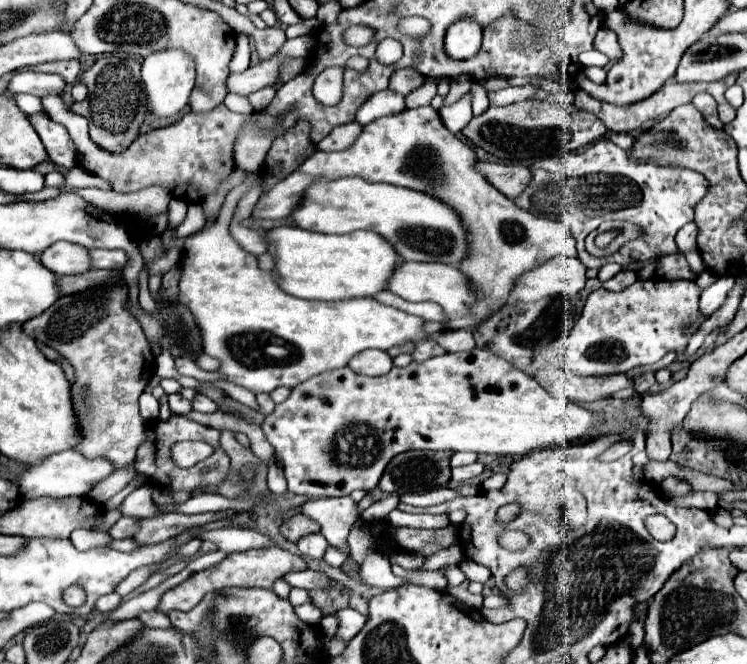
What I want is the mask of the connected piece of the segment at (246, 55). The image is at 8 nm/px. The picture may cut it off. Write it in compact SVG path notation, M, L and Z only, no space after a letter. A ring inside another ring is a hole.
M238 33L236 38L236 49L229 64L232 73L242 72L250 65L250 46L248 36Z

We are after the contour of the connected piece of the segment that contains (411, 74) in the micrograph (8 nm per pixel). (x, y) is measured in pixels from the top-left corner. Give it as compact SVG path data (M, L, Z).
M403 68L403 70L397 70L397 72L391 76L389 90L393 90L393 92L399 92L399 94L407 96L409 92L417 90L423 82L425 82L425 76L423 76L423 74L419 74L417 70Z

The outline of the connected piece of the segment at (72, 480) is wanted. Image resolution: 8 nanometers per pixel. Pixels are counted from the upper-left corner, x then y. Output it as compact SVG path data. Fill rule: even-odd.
M65 450L59 454L53 454L51 458L43 460L37 466L27 466L27 470L19 476L19 492L25 500L39 498L39 496L87 496L97 482L113 474L115 466L107 458L85 458L77 450Z

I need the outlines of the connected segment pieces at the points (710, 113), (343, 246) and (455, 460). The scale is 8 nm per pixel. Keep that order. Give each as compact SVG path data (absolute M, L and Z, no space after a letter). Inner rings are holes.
M701 92L701 94L697 94L697 96L693 98L693 106L695 106L699 112L703 112L705 118L707 118L709 122L713 122L717 128L723 128L723 124L721 124L719 118L717 118L717 102L713 100L713 96Z
M281 226L267 232L269 240L269 254L275 258L275 272L281 276L279 284L283 290L297 298L307 300L347 300L347 298L369 298L375 296L379 290L385 290L391 274L399 266L401 258L395 252L395 248L377 232L351 232L347 236L335 236L335 234L321 234L321 232L309 232L297 226Z
M457 452L451 456L451 466L465 466L465 464L473 464L477 460L477 454L471 452Z

